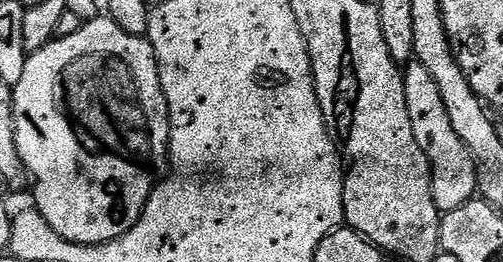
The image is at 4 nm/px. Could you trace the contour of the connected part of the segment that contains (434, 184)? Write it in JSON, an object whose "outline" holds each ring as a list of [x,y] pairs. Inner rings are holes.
{"outline":[[[417,62],[406,64],[403,71],[403,84],[405,85],[405,109],[409,109],[409,122],[413,124],[417,145],[425,153],[431,166],[431,188],[433,201],[441,213],[461,209],[468,201],[476,198],[479,190],[477,181],[477,167],[465,141],[453,129],[449,121],[449,112],[445,110],[445,100],[437,89],[437,81],[425,65]]]}

